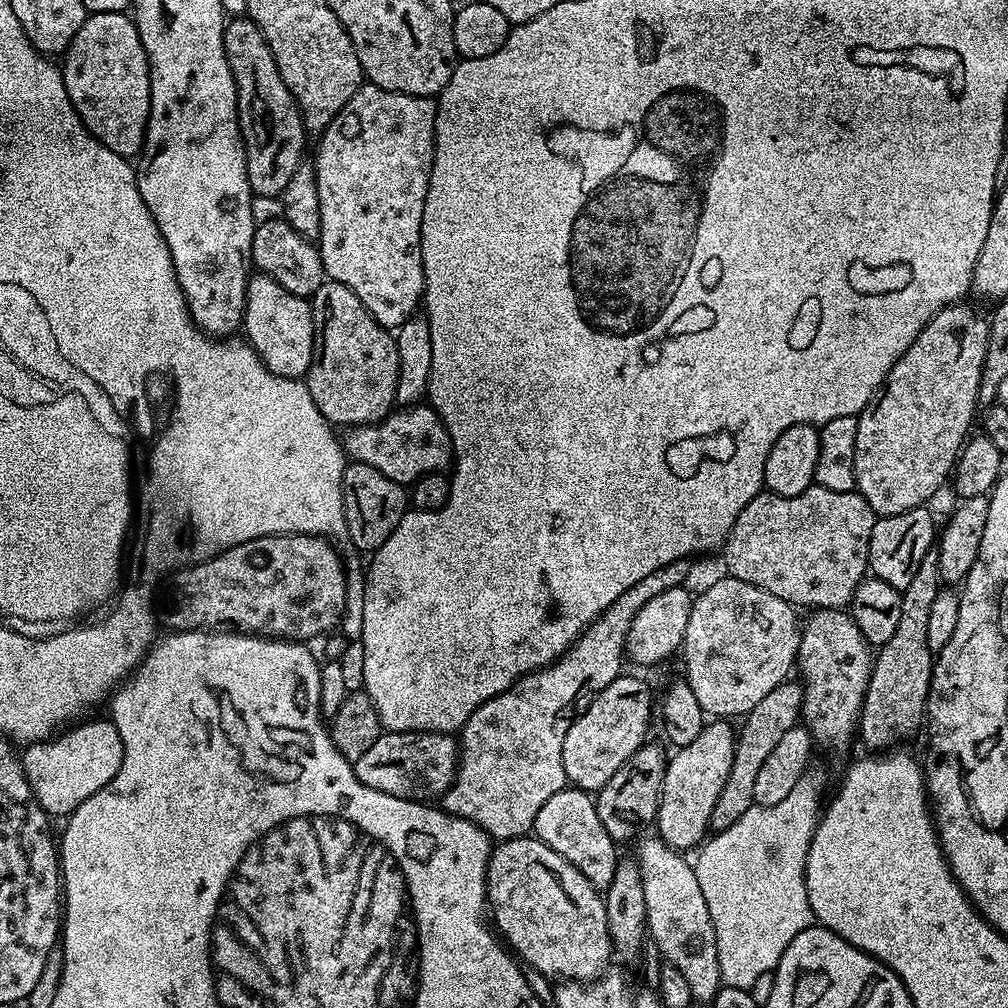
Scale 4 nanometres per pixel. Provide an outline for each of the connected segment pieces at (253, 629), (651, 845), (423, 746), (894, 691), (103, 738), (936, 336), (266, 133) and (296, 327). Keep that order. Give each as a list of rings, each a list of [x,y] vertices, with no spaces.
[[[263,536],[219,552],[202,564],[181,567],[172,580],[176,612],[168,616],[169,629],[182,632],[231,630],[297,642],[312,642],[315,636],[331,633],[340,623],[348,597],[346,564],[340,561],[332,544],[335,543],[323,536]]]
[[[653,838],[653,840],[644,840],[637,846],[636,852],[634,852],[634,858],[640,863],[640,869],[642,870],[642,890],[646,890],[646,918],[648,919],[647,935],[650,937],[651,943],[658,946],[663,959],[670,965],[674,966],[674,970],[678,970],[685,976],[686,983],[690,986],[690,994],[693,1001],[700,1002],[700,1000],[706,1000],[706,1002],[712,1002],[715,996],[718,994],[722,987],[722,981],[720,979],[720,963],[718,962],[718,942],[716,941],[716,935],[714,934],[714,926],[710,922],[710,910],[706,910],[706,898],[702,898],[702,890],[698,886],[698,878],[696,877],[695,867],[691,863],[688,864],[683,860],[681,853],[677,849],[671,848],[665,840],[659,838]]]
[[[385,731],[354,761],[358,782],[370,786],[370,790],[382,790],[394,798],[432,802],[443,797],[456,780],[458,767],[458,740],[446,732],[389,732]]]
[[[933,550],[922,558],[918,574],[900,593],[902,615],[890,642],[879,645],[874,656],[868,689],[864,695],[864,705],[860,711],[858,725],[859,739],[864,739],[868,750],[892,750],[903,740],[908,740],[916,731],[921,731],[928,711],[928,691],[932,681],[934,653],[926,642],[930,619],[930,608],[934,598],[942,591],[942,581],[938,570],[938,552]]]
[[[106,718],[82,724],[58,737],[27,745],[20,757],[24,776],[44,812],[52,818],[66,818],[117,776],[125,746],[117,728]]]
[[[957,302],[948,308],[942,309],[935,318],[931,320],[922,330],[922,334],[918,334],[918,338],[910,346],[910,350],[906,350],[906,354],[902,354],[902,358],[894,366],[894,370],[890,370],[887,380],[884,382],[882,391],[877,395],[875,401],[868,405],[863,412],[860,413],[856,425],[858,426],[858,439],[854,441],[854,474],[856,475],[855,491],[859,492],[862,498],[866,498],[866,502],[870,502],[870,506],[876,512],[877,517],[893,516],[894,514],[906,514],[906,510],[914,510],[915,508],[923,508],[929,502],[928,499],[939,490],[944,484],[944,479],[953,475],[956,467],[956,461],[960,455],[960,449],[964,447],[969,439],[970,431],[968,427],[972,424],[972,415],[978,412],[978,386],[982,382],[982,366],[986,358],[986,344],[988,342],[988,325],[989,321],[984,320],[968,305],[968,302]]]
[[[247,18],[229,19],[224,25],[224,49],[236,83],[236,109],[253,197],[279,197],[286,190],[286,182],[294,178],[294,170],[305,159],[304,120],[255,22]]]
[[[249,275],[242,332],[261,362],[274,374],[291,380],[307,377],[314,354],[314,322],[311,303],[305,297],[290,294],[286,286],[278,286],[269,276]]]

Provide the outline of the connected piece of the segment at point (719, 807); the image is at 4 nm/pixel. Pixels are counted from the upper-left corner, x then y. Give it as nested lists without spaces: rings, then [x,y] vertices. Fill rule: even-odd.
[[[785,682],[780,684],[754,710],[750,710],[748,715],[743,717],[742,723],[738,728],[738,739],[736,742],[736,757],[730,770],[730,778],[718,794],[718,802],[714,802],[714,814],[712,815],[711,827],[716,832],[726,830],[726,826],[734,826],[742,814],[751,808],[754,803],[754,782],[758,778],[758,769],[762,762],[766,762],[766,757],[774,746],[778,746],[779,740],[786,734],[786,730],[797,727],[798,721],[802,716],[804,707],[804,689],[799,683]]]

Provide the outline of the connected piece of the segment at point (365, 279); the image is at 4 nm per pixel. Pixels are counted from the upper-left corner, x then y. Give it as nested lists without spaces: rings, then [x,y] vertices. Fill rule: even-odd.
[[[365,82],[360,89],[338,110],[338,114],[326,126],[326,130],[319,133],[320,145],[316,148],[316,160],[314,167],[316,170],[316,185],[318,186],[318,206],[320,207],[320,217],[322,218],[322,230],[318,247],[320,257],[324,263],[324,274],[329,280],[336,280],[342,286],[354,290],[366,306],[366,310],[382,325],[383,328],[395,330],[402,326],[421,307],[424,295],[424,267],[422,266],[422,250],[420,249],[420,231],[422,230],[422,210],[426,206],[426,194],[428,193],[428,183],[432,173],[432,155],[436,149],[436,100],[427,96],[411,96],[402,94],[394,90],[379,88],[378,85]]]

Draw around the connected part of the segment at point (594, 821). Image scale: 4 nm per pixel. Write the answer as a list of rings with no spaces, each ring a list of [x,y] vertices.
[[[565,786],[554,798],[550,798],[543,804],[542,810],[538,810],[535,839],[542,841],[554,854],[558,854],[570,866],[574,866],[594,887],[607,890],[610,886],[610,878],[614,878],[616,861],[618,859],[617,841],[610,838],[606,826],[602,826],[602,818],[598,818],[596,801],[589,793],[575,786]]]

